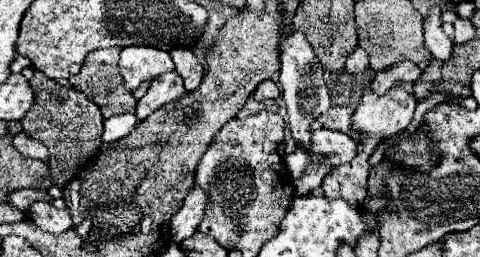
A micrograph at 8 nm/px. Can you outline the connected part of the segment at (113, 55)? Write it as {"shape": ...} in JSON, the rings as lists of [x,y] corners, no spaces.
{"shape":[[[97,49],[93,53],[87,53],[81,71],[69,79],[75,89],[79,89],[81,93],[85,93],[89,99],[95,101],[95,105],[101,109],[105,119],[121,113],[135,113],[135,105],[137,105],[133,91],[125,87],[125,83],[121,81],[121,73],[117,71],[119,51],[121,49]]]}

